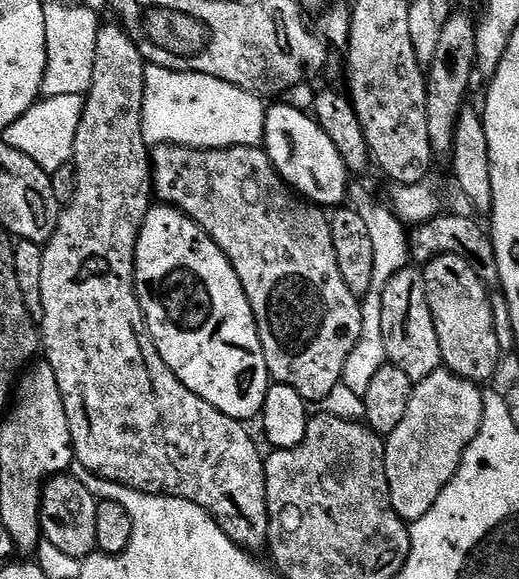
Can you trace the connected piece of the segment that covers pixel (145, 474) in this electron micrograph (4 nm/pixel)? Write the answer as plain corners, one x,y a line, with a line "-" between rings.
102,24
97,31
95,43
95,71
93,72
93,85
89,89
85,100
85,110
79,120
79,129
75,134
74,153
72,166
77,171
77,186
75,195
62,208
61,218
57,224
55,235
45,242
43,246
43,277
41,279
43,317
39,322
41,331
41,343
43,346
44,360
48,361
55,376
58,379
59,391
62,392
63,407
66,409
67,423
70,424
71,439
73,440
73,455
76,464
87,467
97,477
119,483
128,489
134,489
147,495
159,495
160,497
178,497
187,499
203,511
207,511
219,523
219,527
225,534
243,549
250,551
264,550
269,540
269,508
267,507
267,491
265,490
265,457
257,450
255,442
249,438
249,433
244,424
211,407
195,391
183,387
183,383
163,363
163,355
153,342
153,336
145,322
145,316
141,310
141,304
137,298
137,284
133,268
137,258
137,236
145,222
151,208
153,191
153,167
151,164
151,146
143,139
143,87
145,86
146,61
139,51
139,47
129,36
129,30
120,24

